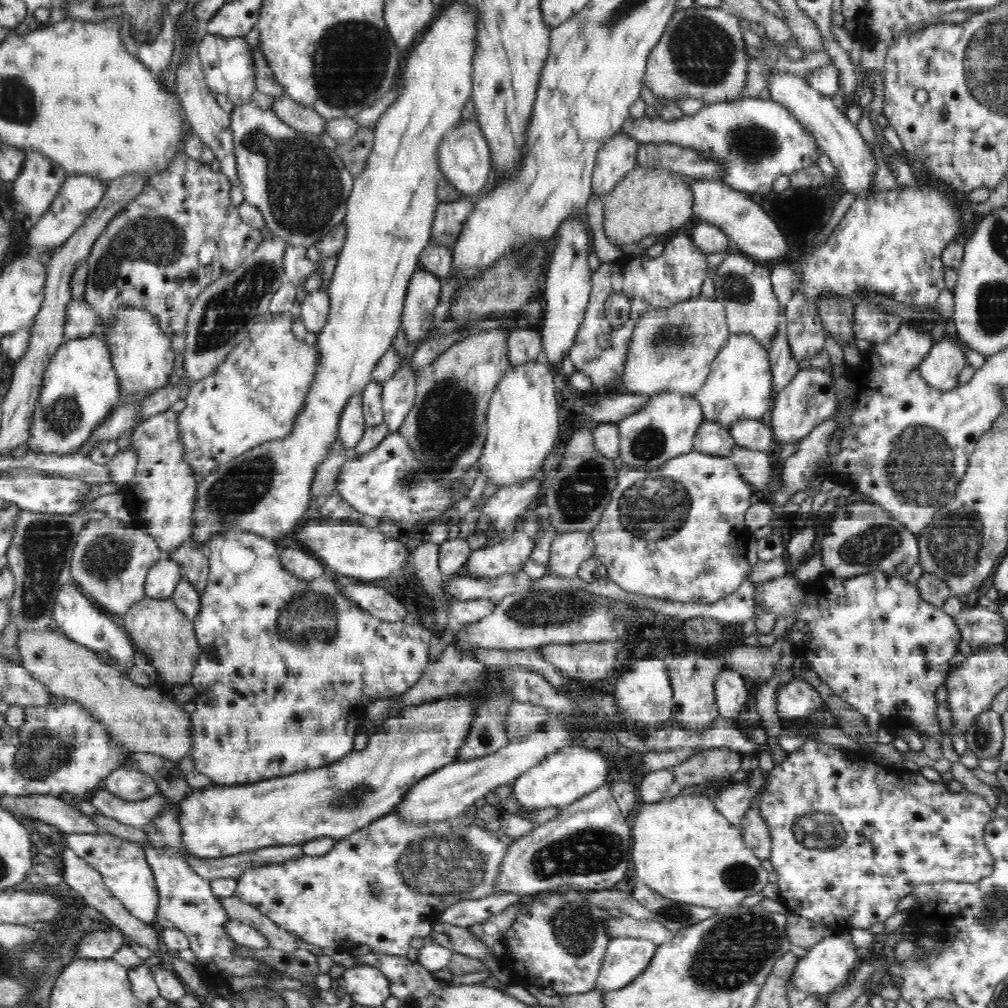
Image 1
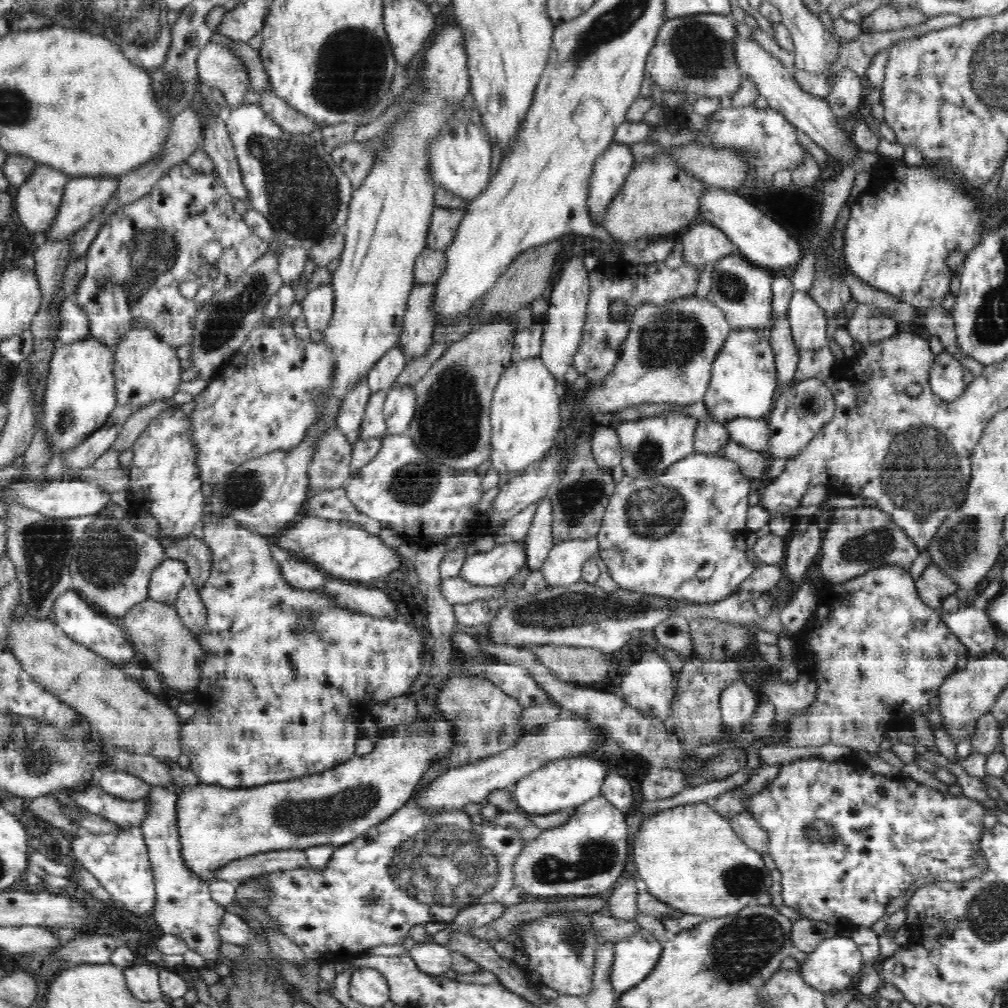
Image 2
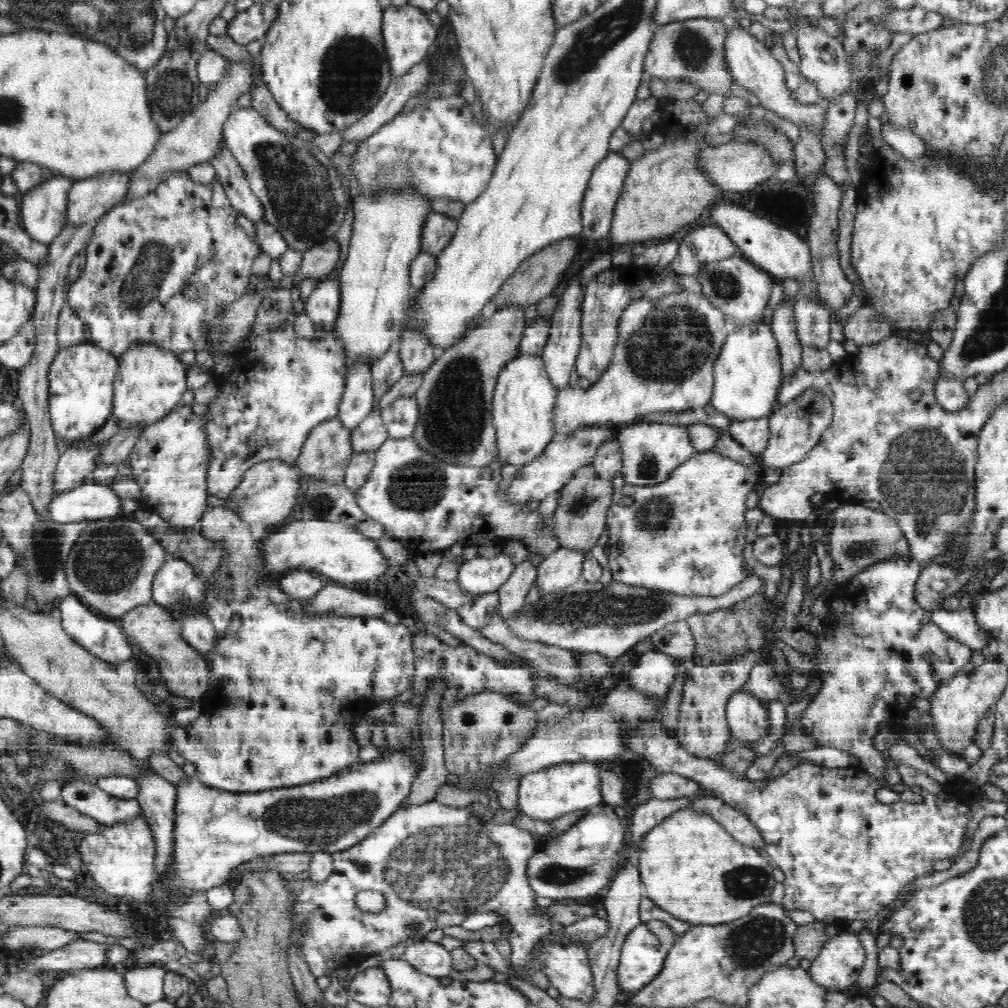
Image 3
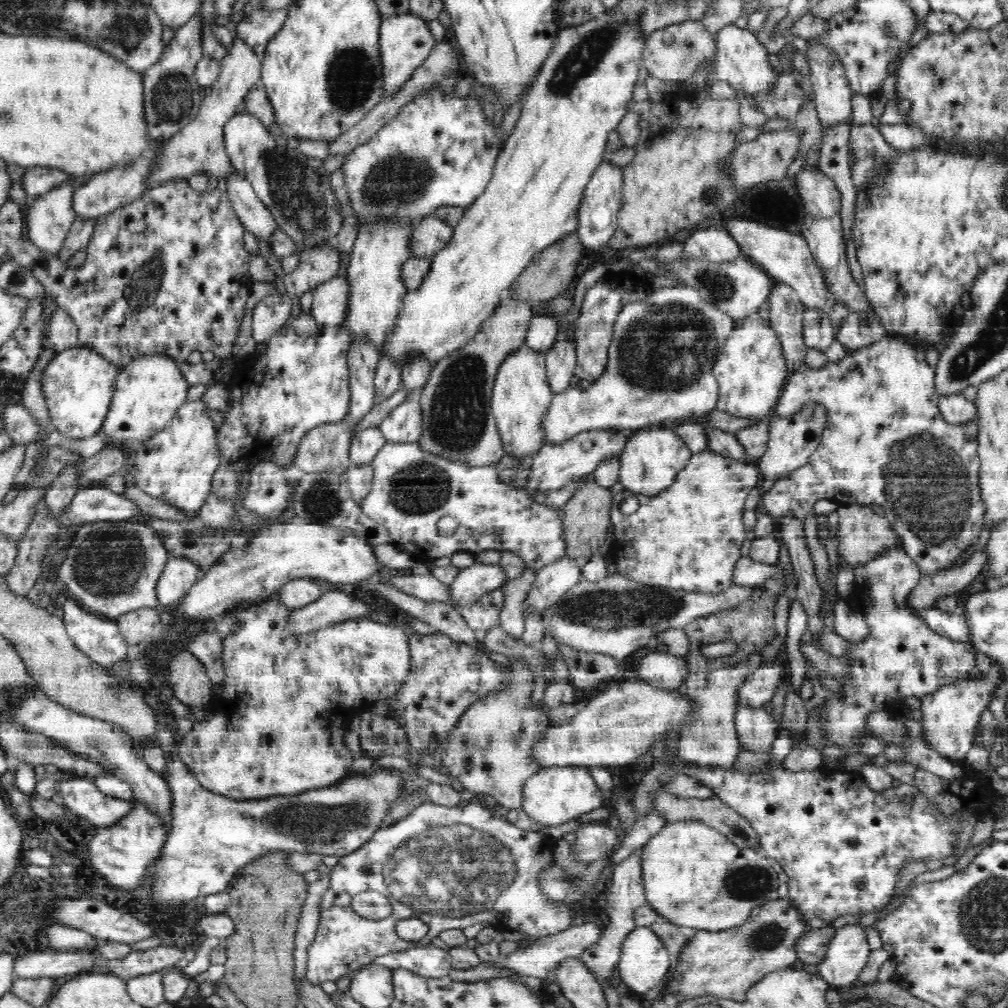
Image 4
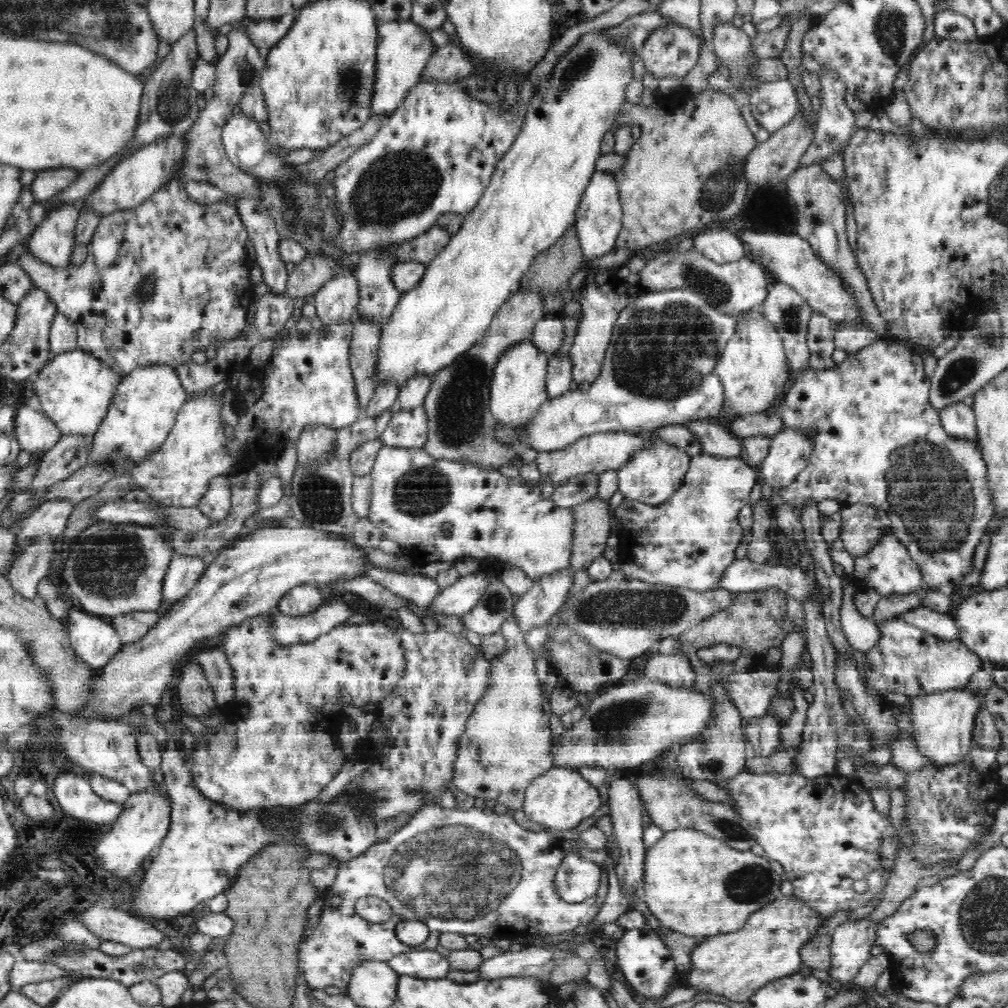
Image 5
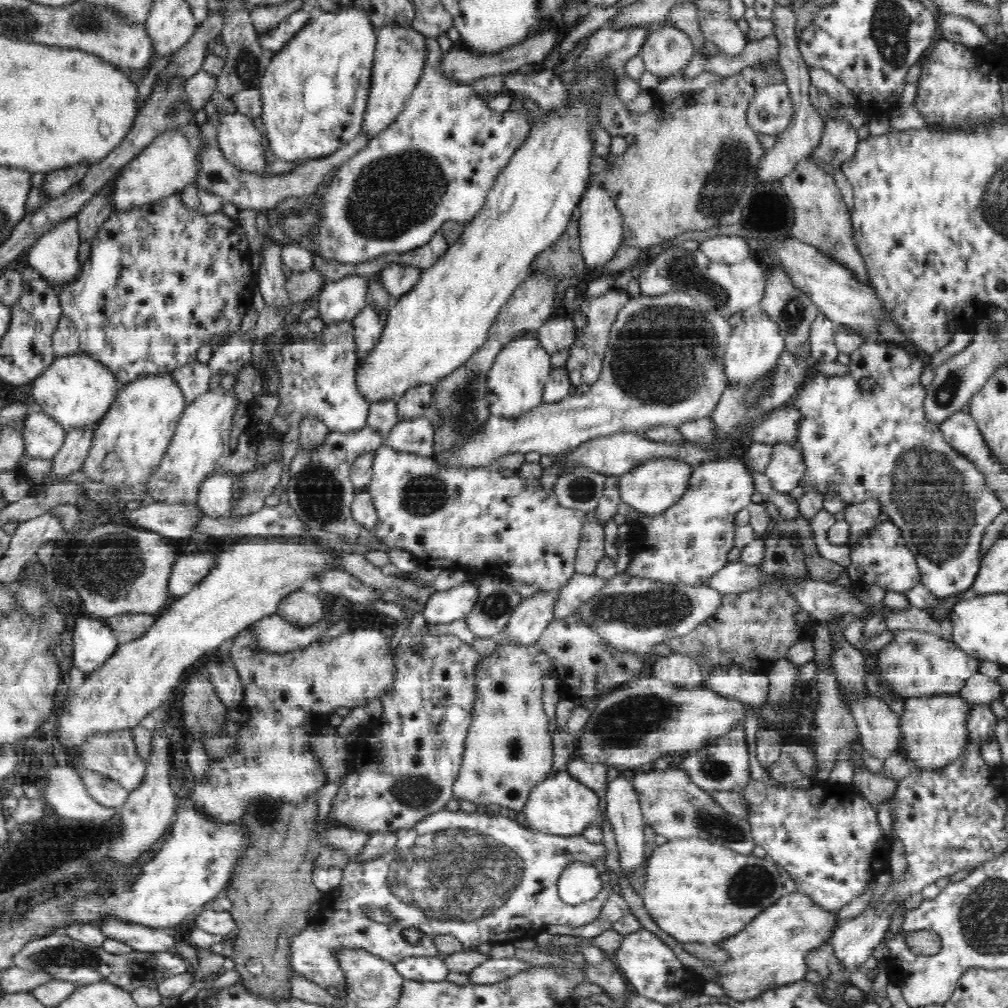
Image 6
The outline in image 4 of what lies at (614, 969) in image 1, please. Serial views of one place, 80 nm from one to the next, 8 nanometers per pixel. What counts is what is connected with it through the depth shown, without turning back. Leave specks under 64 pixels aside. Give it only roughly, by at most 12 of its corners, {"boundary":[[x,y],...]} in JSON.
{"boundary":[[648,927],[621,945],[618,974],[645,997],[670,974],[672,956]]}

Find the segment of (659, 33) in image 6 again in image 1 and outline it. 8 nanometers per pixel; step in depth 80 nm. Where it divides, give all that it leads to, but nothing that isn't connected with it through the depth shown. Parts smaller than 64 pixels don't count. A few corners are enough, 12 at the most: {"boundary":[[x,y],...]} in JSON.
{"boundary":[[722,8],[677,10],[646,84],[677,103],[735,101],[743,28]]}

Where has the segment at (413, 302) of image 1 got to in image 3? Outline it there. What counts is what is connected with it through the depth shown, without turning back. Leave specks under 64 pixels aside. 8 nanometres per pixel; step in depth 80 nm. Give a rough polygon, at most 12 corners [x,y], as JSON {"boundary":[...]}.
{"boundary":[[403,330],[398,342],[404,373],[429,368],[440,353],[420,334]]}

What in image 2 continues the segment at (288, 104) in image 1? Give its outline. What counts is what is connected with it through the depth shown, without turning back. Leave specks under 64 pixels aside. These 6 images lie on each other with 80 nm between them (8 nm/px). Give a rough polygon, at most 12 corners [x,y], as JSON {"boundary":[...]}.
{"boundary":[[273,90],[258,104],[286,132],[301,135],[319,128],[293,111]]}

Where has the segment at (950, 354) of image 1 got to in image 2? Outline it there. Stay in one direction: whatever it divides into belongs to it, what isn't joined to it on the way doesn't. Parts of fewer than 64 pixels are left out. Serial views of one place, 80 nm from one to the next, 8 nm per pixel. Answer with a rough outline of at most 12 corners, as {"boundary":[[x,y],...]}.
{"boundary":[[946,350],[936,354],[932,392],[943,401],[962,396],[966,368]]}

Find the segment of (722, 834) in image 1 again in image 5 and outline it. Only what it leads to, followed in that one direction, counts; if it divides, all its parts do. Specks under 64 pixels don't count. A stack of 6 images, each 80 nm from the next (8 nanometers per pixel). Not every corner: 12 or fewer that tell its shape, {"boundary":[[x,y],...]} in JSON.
{"boundary":[[702,831],[647,849],[644,900],[697,940],[782,895],[759,850]]}

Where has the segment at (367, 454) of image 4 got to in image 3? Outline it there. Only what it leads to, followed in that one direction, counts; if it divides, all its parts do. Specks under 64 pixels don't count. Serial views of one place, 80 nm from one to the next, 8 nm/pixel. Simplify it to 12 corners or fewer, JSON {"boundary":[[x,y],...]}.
{"boundary":[[376,405],[351,432],[353,453],[378,450],[389,438]]}

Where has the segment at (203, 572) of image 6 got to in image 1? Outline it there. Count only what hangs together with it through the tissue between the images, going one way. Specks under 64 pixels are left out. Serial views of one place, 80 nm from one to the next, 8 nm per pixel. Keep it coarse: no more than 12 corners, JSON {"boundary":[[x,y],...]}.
{"boundary":[[171,558],[147,574],[146,597],[170,600],[180,584],[181,566]]}

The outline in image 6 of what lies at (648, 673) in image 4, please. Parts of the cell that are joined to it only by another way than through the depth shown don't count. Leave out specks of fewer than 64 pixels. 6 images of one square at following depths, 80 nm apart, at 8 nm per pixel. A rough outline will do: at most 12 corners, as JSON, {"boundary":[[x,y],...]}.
{"boundary":[[674,652],[651,676],[685,688],[705,680],[693,658]]}

